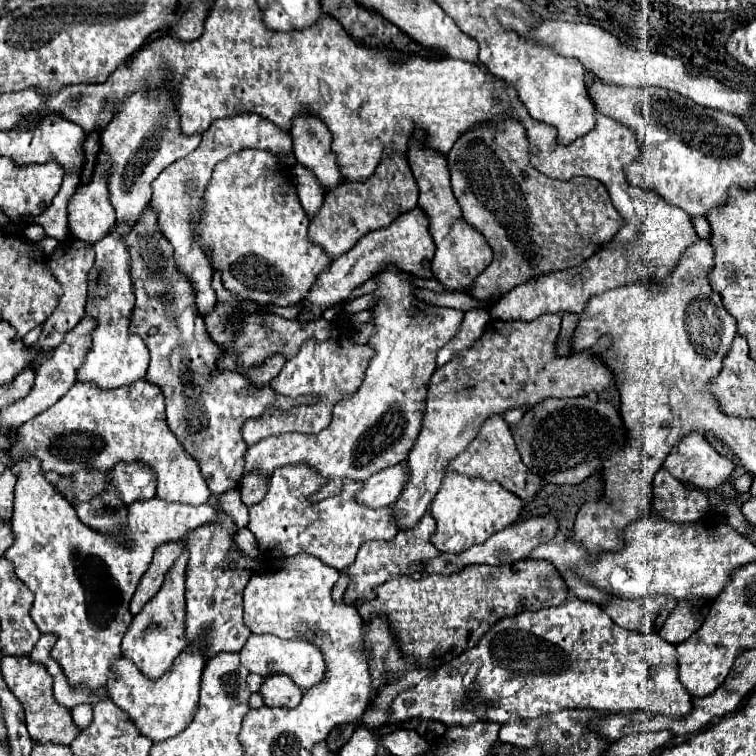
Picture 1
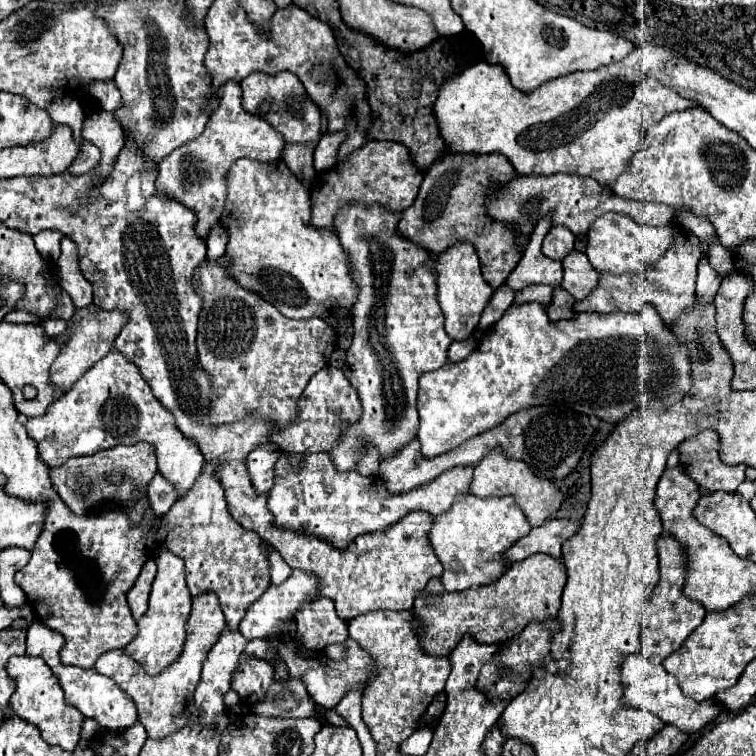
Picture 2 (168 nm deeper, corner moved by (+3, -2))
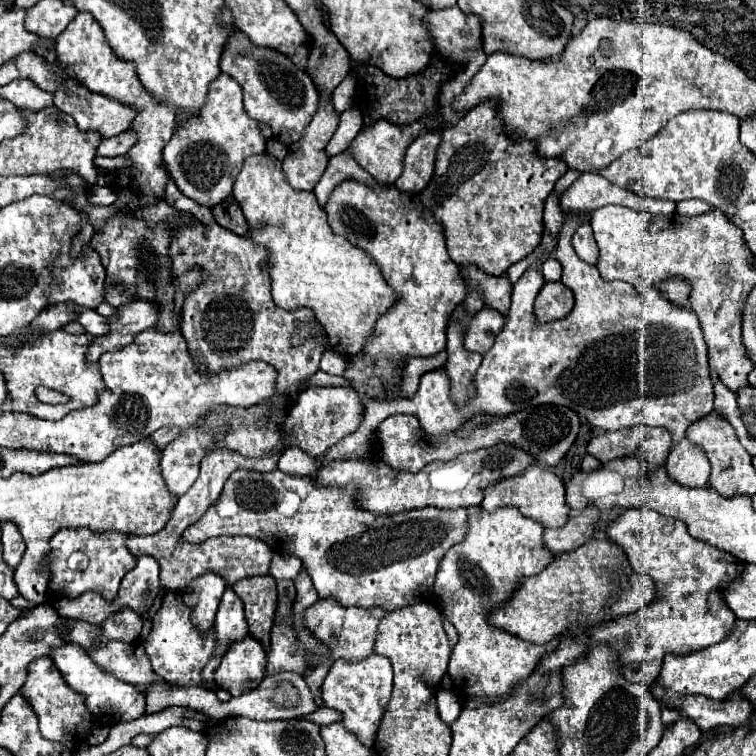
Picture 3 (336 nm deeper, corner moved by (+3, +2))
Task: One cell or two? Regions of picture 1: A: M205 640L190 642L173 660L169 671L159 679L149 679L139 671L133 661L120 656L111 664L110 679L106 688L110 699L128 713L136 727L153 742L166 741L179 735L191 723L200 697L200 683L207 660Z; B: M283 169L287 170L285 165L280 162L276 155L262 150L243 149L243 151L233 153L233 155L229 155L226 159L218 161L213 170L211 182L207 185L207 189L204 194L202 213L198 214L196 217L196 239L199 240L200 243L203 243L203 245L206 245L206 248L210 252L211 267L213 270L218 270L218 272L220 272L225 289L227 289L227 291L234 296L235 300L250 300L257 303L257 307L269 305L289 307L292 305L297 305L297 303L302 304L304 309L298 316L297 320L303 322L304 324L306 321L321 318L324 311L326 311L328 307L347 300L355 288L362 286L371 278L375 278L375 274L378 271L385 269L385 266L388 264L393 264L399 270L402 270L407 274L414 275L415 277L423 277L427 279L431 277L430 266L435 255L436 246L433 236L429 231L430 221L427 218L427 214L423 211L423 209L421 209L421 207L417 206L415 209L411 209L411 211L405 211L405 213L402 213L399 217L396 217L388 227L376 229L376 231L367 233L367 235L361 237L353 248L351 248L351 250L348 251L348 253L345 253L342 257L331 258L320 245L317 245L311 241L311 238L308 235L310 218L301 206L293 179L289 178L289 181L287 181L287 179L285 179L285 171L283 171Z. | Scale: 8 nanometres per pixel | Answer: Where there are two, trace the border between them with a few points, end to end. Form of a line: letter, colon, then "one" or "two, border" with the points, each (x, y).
A: one
B: two, border (334, 258), (331, 264), (317, 277), (302, 303)

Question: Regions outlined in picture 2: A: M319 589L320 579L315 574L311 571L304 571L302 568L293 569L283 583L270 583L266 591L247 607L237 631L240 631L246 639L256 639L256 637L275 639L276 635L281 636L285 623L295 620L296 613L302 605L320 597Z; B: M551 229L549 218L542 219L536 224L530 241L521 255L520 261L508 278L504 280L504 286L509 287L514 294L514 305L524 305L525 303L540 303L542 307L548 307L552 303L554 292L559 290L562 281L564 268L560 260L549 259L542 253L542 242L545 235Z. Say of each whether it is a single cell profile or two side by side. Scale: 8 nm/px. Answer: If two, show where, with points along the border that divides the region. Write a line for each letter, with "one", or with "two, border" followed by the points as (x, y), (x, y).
A: one
B: two, border (559, 287), (557, 285), (537, 283), (528, 284), (515, 291)

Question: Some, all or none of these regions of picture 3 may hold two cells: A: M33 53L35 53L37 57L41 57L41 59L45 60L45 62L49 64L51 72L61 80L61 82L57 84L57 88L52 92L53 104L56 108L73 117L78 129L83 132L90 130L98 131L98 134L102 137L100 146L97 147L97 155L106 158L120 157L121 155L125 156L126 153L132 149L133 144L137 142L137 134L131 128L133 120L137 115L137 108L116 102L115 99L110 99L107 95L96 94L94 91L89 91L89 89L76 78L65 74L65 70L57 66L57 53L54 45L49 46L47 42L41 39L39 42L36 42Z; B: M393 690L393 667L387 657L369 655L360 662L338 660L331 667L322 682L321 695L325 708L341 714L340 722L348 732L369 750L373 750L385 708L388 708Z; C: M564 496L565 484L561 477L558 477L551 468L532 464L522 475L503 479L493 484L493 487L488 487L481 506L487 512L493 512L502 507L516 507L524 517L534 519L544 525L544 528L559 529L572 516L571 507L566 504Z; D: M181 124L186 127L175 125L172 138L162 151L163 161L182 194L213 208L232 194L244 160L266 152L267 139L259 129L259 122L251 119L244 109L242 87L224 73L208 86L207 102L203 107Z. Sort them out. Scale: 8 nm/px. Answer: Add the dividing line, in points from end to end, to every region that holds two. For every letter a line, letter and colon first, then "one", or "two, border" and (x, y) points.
A: two, border (131, 128), (127, 128), (120, 134), (102, 138)
B: one
C: one
D: one

